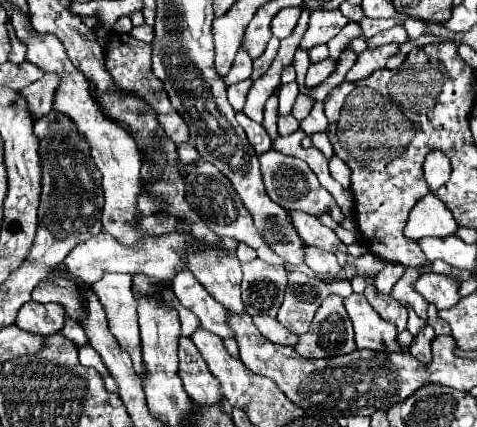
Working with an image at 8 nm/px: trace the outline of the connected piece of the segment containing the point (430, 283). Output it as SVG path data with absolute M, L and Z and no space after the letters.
M443 273L423 275L415 283L415 289L429 303L435 303L437 309L451 309L453 305L457 305L459 299L461 299L459 287L461 287L461 281L459 279L455 279L451 275L443 275Z

